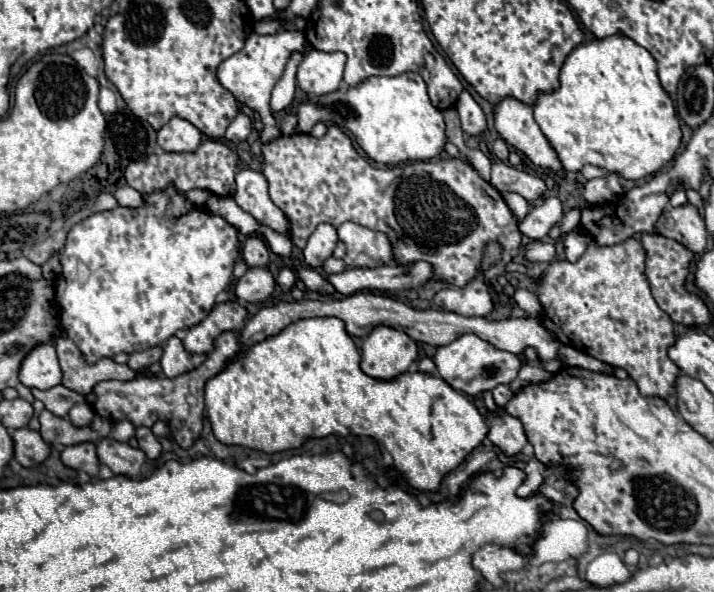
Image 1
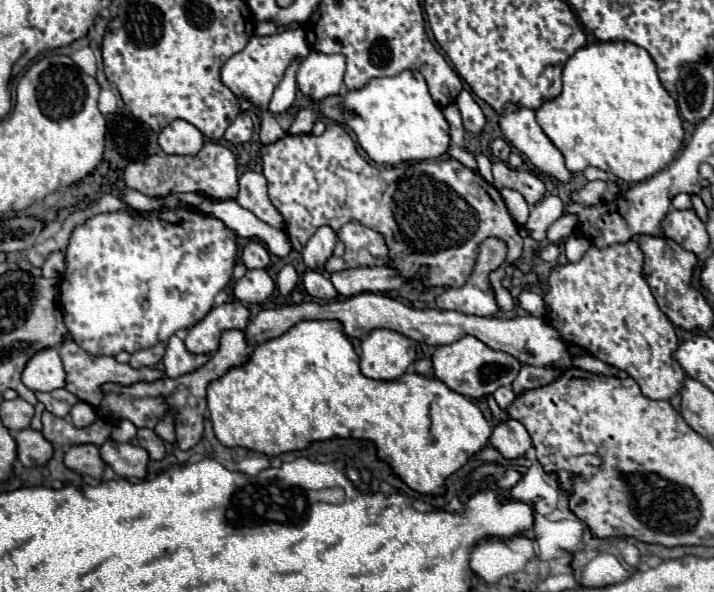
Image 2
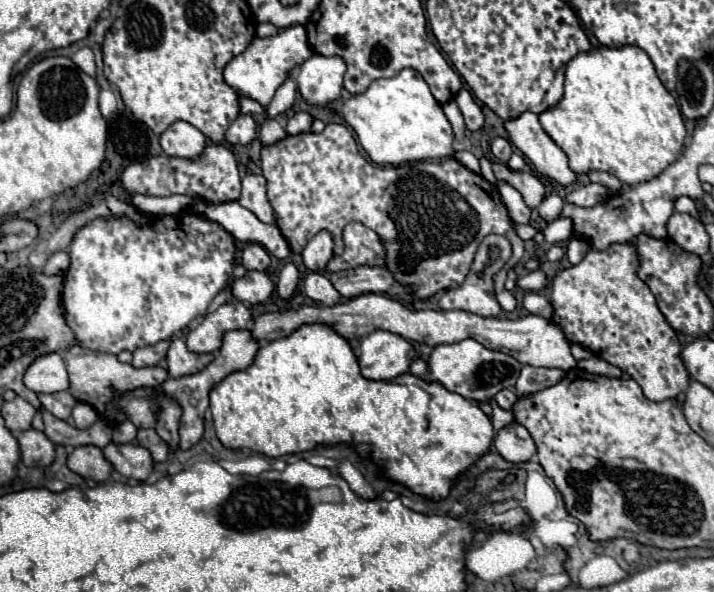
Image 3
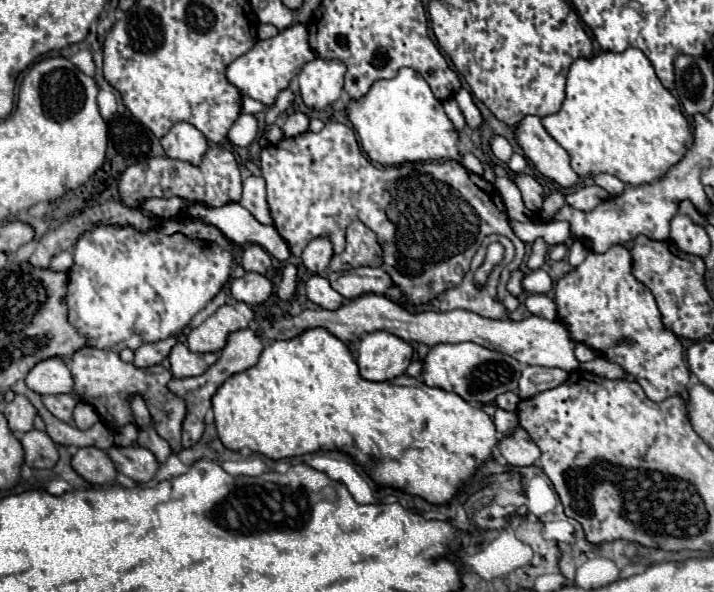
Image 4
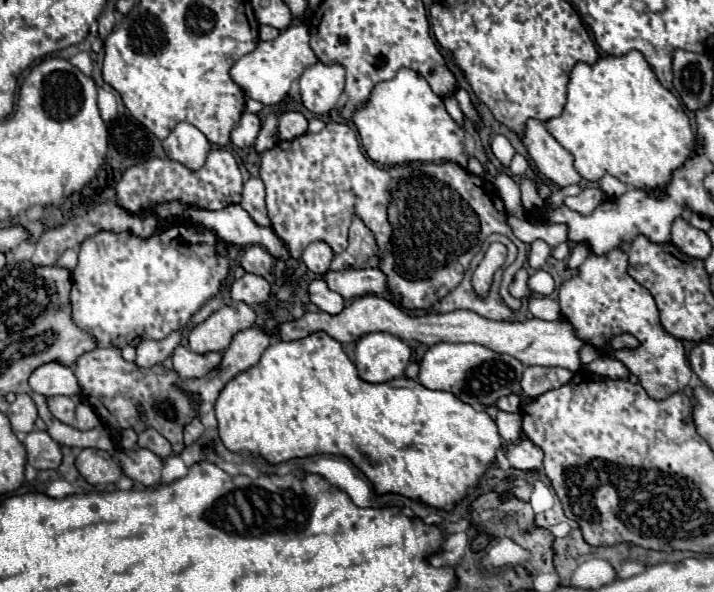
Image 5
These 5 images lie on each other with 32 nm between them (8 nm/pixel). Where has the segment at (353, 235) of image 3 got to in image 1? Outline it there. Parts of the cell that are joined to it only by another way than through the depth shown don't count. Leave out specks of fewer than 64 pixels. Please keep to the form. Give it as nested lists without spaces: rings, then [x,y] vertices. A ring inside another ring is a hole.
[[[354,222],[338,226],[338,238],[346,244],[346,258],[328,258],[322,264],[324,274],[336,274],[346,268],[374,268],[392,262],[392,244],[384,232],[364,228]]]

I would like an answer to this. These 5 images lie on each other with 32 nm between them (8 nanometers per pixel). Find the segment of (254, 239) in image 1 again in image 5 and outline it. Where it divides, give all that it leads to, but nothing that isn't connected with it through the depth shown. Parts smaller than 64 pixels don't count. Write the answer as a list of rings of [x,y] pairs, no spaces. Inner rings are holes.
[[[252,244],[244,250],[240,264],[246,272],[258,274],[258,276],[268,276],[268,272],[272,270],[272,264],[274,264],[274,256],[264,246]]]

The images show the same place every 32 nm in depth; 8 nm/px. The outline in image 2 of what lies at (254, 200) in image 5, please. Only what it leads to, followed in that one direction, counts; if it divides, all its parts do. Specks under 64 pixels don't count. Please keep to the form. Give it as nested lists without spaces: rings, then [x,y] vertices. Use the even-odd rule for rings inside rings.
[[[244,172],[238,176],[238,196],[236,196],[236,202],[254,212],[254,216],[278,230],[284,228],[284,220],[280,216],[280,212],[274,208],[274,204],[270,202],[268,198],[268,190],[266,190],[266,178],[258,172]]]

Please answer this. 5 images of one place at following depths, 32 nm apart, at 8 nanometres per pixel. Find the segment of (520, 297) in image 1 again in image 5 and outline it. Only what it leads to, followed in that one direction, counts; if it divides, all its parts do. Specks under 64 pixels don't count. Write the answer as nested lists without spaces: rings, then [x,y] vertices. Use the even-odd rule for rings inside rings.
[[[530,296],[528,298],[528,310],[542,320],[558,320],[560,318],[560,306],[550,296]]]

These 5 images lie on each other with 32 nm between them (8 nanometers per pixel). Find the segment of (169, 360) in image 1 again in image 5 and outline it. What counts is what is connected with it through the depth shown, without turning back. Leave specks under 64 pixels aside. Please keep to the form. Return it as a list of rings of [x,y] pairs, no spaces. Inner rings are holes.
[[[178,346],[172,352],[172,366],[174,372],[178,374],[180,380],[188,380],[188,378],[202,378],[206,376],[212,368],[216,368],[220,364],[222,354],[220,352],[208,352],[208,354],[196,354],[192,350],[188,350],[186,346]]]

